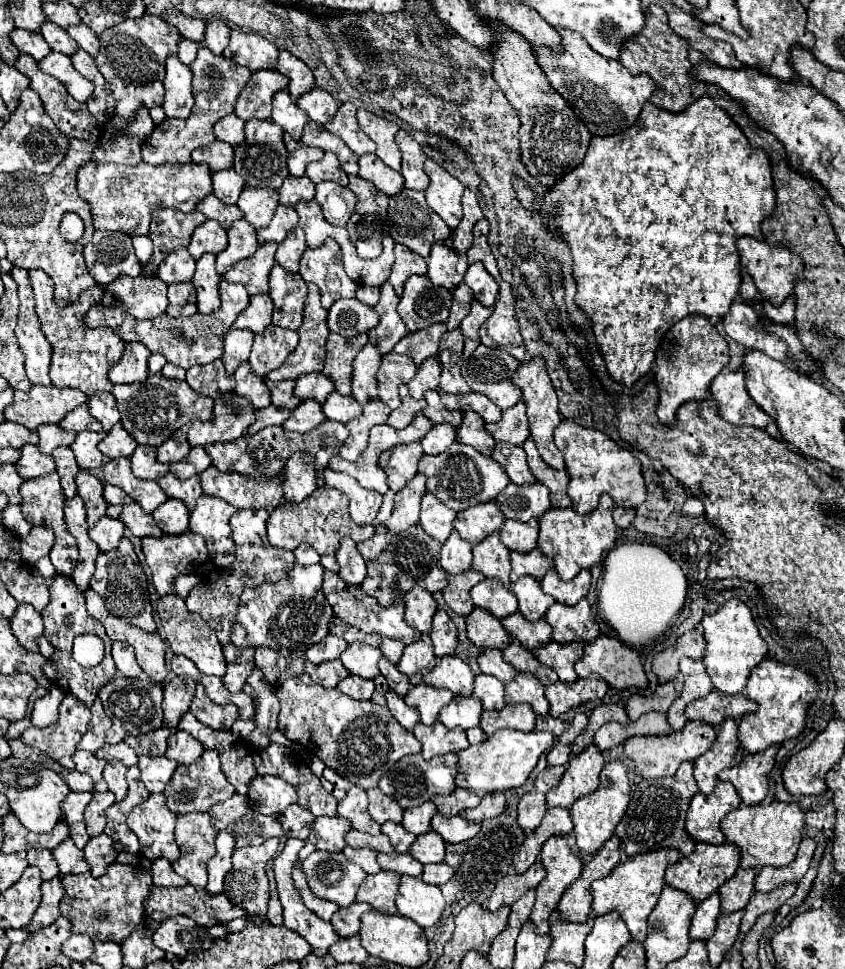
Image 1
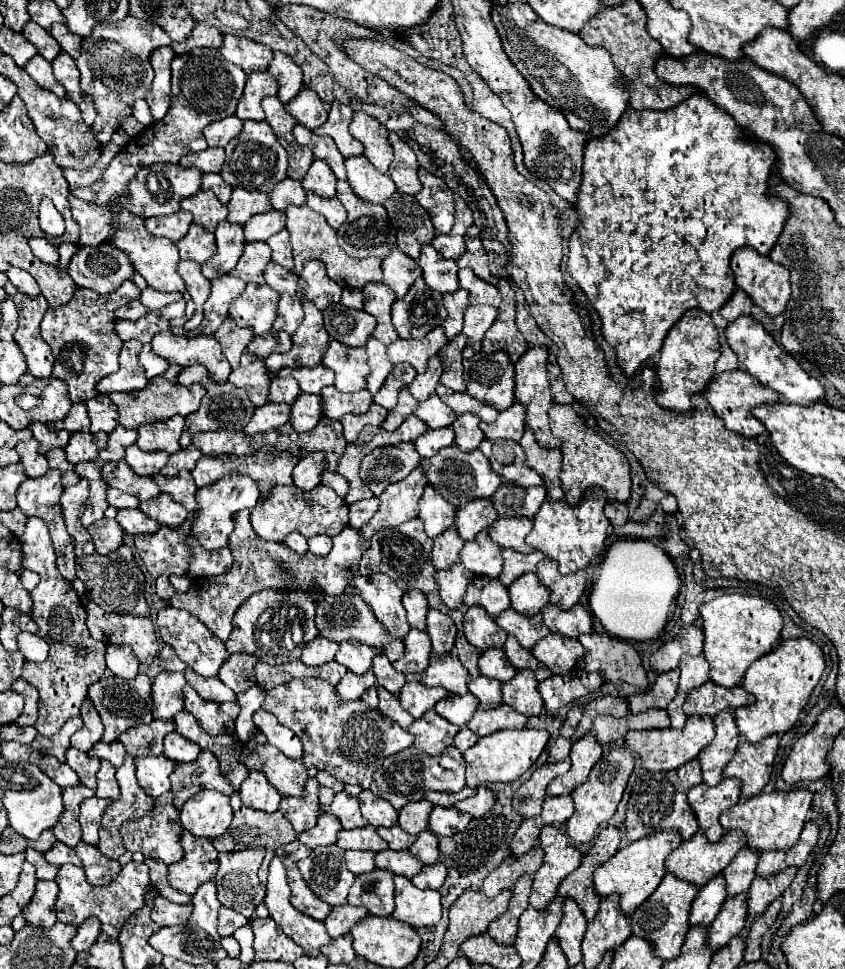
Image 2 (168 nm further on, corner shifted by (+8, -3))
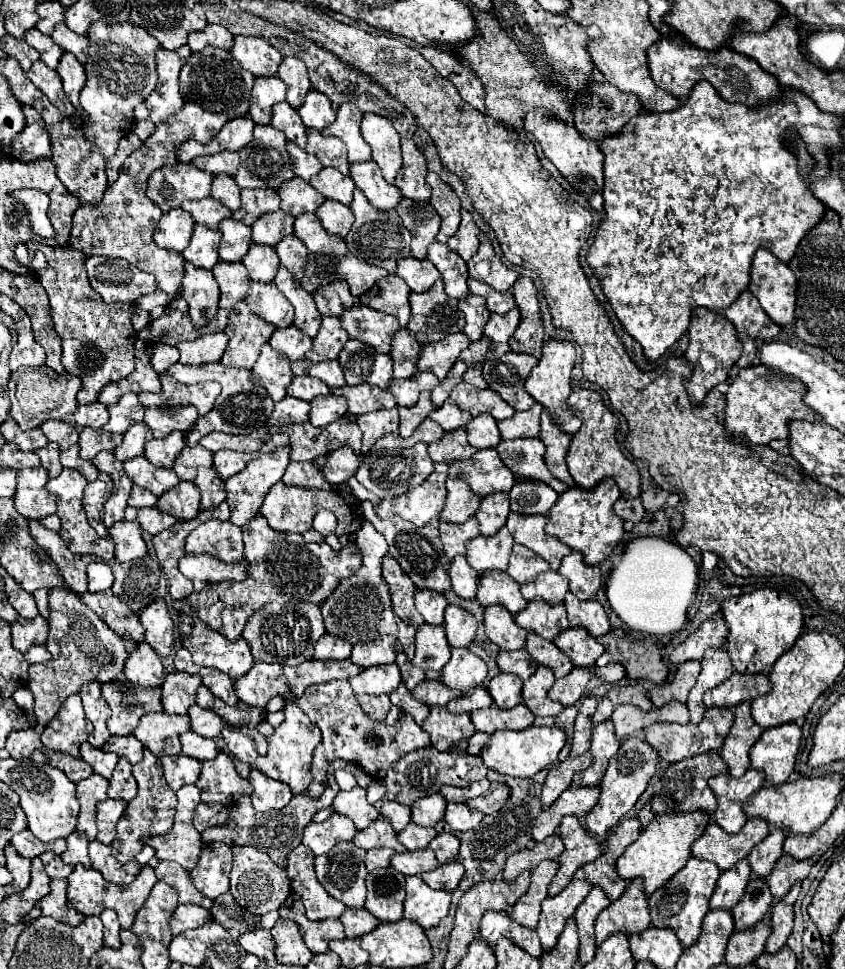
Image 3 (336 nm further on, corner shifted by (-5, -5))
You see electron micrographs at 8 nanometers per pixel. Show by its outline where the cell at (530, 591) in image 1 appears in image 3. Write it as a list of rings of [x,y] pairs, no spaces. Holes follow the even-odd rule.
[[[556,571],[540,573],[534,581],[522,585],[522,595],[530,601],[536,597],[542,597],[544,601],[558,605],[564,601],[564,595],[568,593],[568,579],[558,575]]]

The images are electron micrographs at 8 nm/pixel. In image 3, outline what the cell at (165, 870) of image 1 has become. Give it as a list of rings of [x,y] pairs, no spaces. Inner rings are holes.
[[[160,861],[158,867],[154,869],[156,877],[160,881],[166,881],[170,887],[176,889],[178,893],[178,903],[196,903],[204,909],[212,907],[212,901],[208,897],[204,897],[192,883],[190,873],[186,869],[182,869],[178,863],[174,861]]]

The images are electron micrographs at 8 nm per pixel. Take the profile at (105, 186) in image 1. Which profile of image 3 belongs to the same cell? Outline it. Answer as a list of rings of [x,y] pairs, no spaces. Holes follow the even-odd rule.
[[[166,165],[154,171],[148,179],[148,195],[162,213],[180,207],[186,199],[204,199],[210,195],[212,175],[188,165]]]

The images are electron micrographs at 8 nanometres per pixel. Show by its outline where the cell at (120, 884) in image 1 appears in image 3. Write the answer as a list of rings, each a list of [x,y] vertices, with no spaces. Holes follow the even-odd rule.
[[[76,865],[74,873],[68,877],[68,901],[84,915],[100,915],[106,907],[108,909],[114,909],[118,913],[118,919],[120,919],[120,925],[122,929],[130,929],[132,923],[134,923],[134,915],[138,913],[138,907],[142,907],[142,903],[146,901],[146,897],[150,895],[154,883],[156,883],[156,873],[152,867],[142,867],[138,879],[130,885],[114,885],[114,883],[108,883],[102,879],[102,873],[96,871],[96,869],[86,869],[82,865]]]

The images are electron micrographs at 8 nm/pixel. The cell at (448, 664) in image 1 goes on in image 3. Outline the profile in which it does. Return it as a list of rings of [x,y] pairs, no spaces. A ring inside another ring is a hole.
[[[452,649],[452,657],[442,669],[442,683],[450,689],[468,693],[470,689],[482,685],[486,679],[486,663],[474,655],[470,649]]]

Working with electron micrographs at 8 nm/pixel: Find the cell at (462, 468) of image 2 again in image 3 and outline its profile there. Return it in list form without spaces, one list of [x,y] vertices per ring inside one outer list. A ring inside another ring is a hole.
[[[480,449],[474,453],[472,459],[452,463],[450,477],[460,473],[468,475],[466,481],[470,489],[480,497],[486,497],[496,491],[510,491],[516,481],[512,471],[502,463],[496,449]]]

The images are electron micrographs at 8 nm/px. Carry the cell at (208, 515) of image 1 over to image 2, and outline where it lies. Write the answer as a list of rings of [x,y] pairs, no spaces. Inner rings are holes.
[[[239,473],[233,475],[233,477],[223,477],[219,483],[201,487],[195,493],[195,499],[197,499],[199,507],[197,507],[197,511],[193,513],[193,519],[191,519],[191,535],[207,551],[219,551],[219,549],[227,547],[227,539],[233,531],[231,515],[245,509],[245,507],[255,507],[259,495],[261,493],[259,493],[257,485],[253,485],[253,481],[249,481],[249,477],[241,477]]]

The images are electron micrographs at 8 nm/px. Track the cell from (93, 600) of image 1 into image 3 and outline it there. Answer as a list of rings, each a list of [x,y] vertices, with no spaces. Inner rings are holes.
[[[158,599],[150,603],[140,611],[140,619],[146,627],[146,643],[150,643],[152,649],[162,657],[170,655],[174,651],[174,623],[168,615],[166,601]]]

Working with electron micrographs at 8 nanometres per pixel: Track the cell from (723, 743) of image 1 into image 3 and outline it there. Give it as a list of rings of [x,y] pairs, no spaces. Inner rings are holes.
[[[750,701],[738,703],[734,709],[734,725],[720,749],[720,755],[726,761],[730,775],[742,777],[742,773],[746,773],[746,767],[750,765],[748,753],[760,735],[762,727],[758,727],[750,717]]]

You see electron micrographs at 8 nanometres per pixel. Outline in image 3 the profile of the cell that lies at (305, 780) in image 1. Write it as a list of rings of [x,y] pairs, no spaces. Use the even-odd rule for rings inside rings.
[[[286,703],[284,707],[286,719],[280,727],[276,727],[274,735],[268,737],[268,755],[266,757],[258,757],[254,763],[250,763],[254,769],[262,771],[264,775],[268,775],[270,779],[288,783],[292,793],[296,795],[298,791],[304,791],[310,781],[310,763],[312,763],[312,753],[316,749],[316,745],[320,743],[322,735],[318,731],[318,727],[314,727],[314,723],[310,723],[308,715],[296,705],[296,703]]]

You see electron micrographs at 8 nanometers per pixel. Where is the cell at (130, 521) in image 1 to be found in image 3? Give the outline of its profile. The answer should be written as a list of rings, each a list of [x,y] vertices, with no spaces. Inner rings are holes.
[[[150,507],[150,509],[140,509],[138,511],[138,523],[142,525],[142,529],[150,535],[156,535],[168,527],[172,527],[176,523],[176,519],[168,513],[162,513],[160,509],[156,507]]]

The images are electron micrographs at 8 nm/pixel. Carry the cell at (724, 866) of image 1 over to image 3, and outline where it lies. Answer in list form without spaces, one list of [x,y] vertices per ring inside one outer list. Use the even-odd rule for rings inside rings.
[[[750,817],[740,833],[726,833],[718,823],[710,823],[702,837],[692,845],[692,855],[698,859],[714,859],[714,863],[726,871],[740,859],[748,857],[752,847],[768,835],[770,827],[762,817]]]

